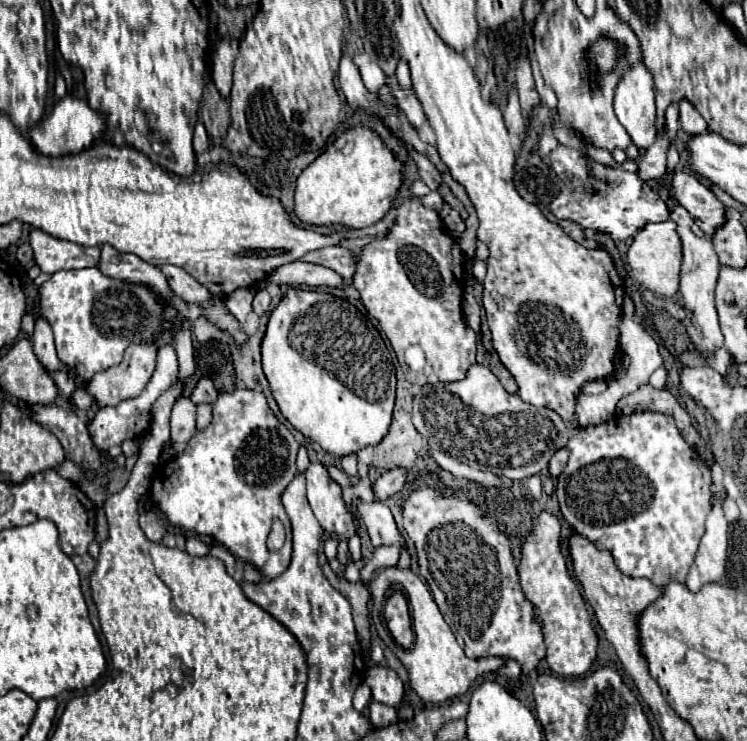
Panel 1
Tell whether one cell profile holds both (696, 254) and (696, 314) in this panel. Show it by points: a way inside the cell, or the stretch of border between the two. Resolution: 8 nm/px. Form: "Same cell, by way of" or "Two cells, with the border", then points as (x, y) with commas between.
Same cell, by way of (706, 278)

